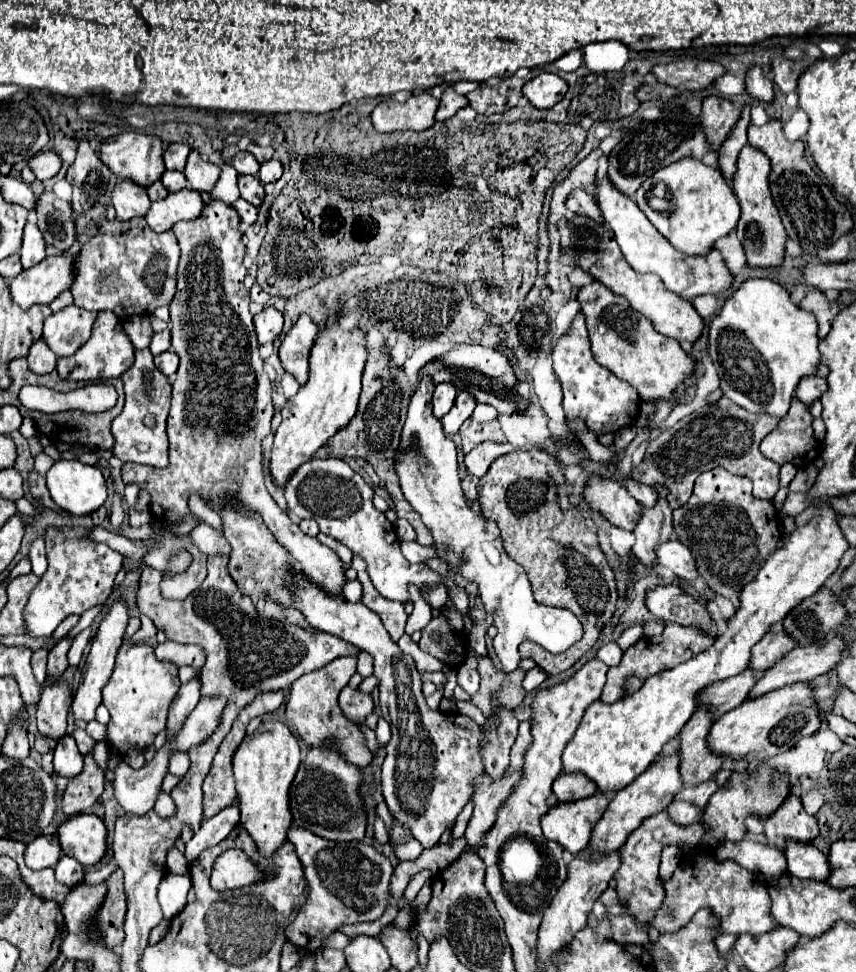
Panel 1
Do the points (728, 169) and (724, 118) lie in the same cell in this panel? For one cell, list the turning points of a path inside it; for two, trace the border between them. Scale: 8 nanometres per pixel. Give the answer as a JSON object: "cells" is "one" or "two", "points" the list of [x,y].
{"cells":"two","points":[[717,153],[722,142],[726,140],[732,128],[736,125],[740,117],[740,108]]}

